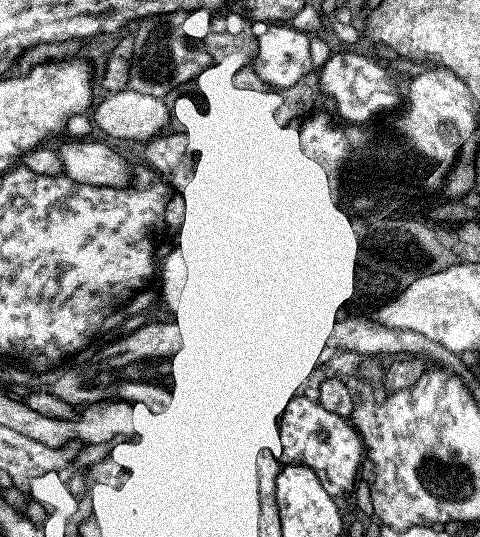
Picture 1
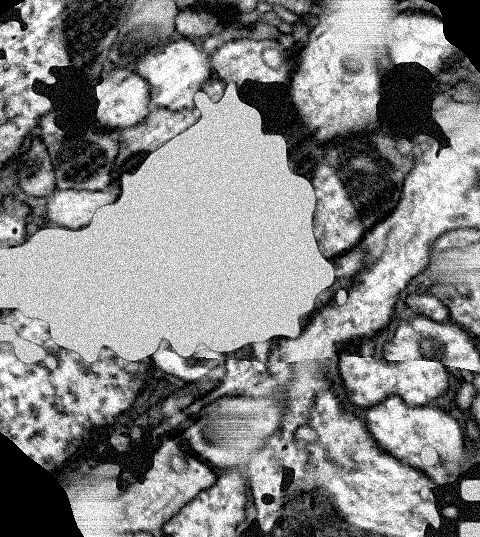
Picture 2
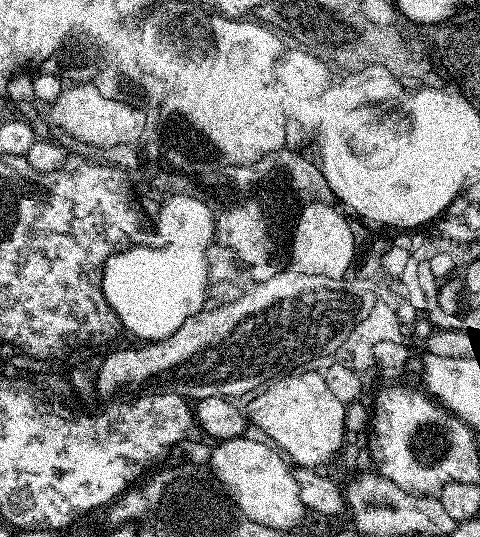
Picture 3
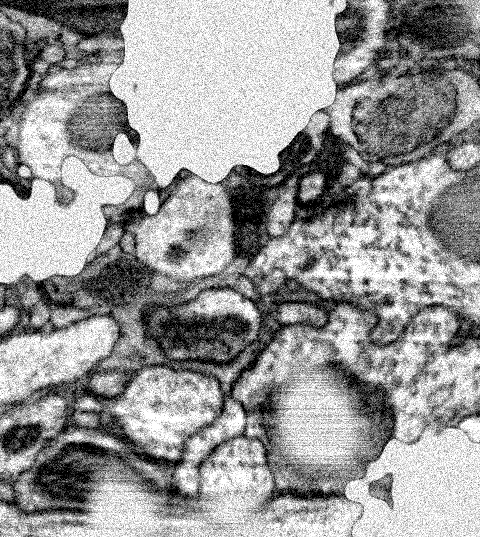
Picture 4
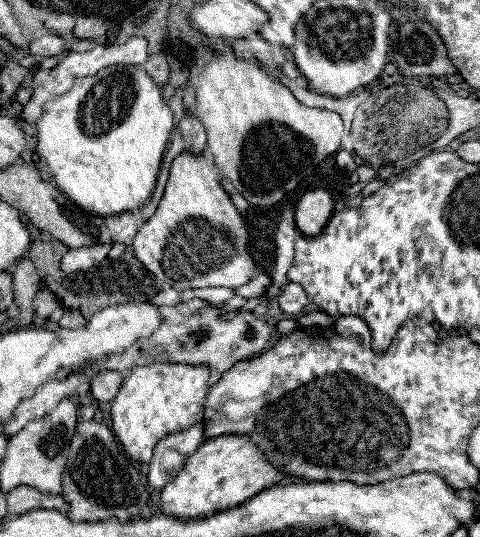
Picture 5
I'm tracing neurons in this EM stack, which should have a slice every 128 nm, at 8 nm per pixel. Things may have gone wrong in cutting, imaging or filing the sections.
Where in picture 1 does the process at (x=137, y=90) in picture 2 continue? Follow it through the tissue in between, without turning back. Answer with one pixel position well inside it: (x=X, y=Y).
(x=230, y=42)

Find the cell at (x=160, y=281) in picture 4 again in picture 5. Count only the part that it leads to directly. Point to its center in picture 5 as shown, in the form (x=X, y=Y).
(x=190, y=307)

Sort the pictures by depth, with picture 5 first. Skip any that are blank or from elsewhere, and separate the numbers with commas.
5, 4, 3, 2, 1

